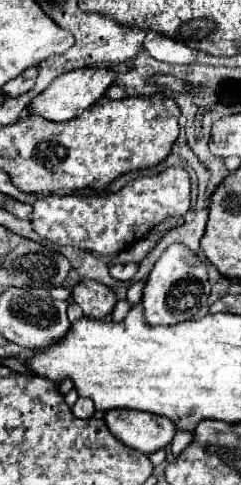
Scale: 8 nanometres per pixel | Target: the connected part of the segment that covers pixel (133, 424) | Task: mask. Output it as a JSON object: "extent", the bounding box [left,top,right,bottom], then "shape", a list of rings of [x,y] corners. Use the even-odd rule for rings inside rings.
{"extent":[104,411,176,455],"shape":[[[108,411],[104,421],[124,445],[148,455],[170,445],[176,435],[176,425],[170,419],[144,411]]]}

